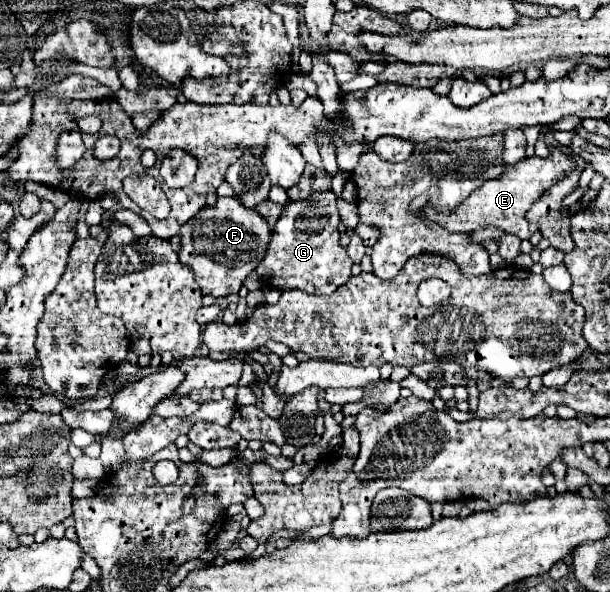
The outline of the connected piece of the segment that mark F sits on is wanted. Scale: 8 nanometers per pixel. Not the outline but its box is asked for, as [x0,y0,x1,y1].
[170,197,272,297]

